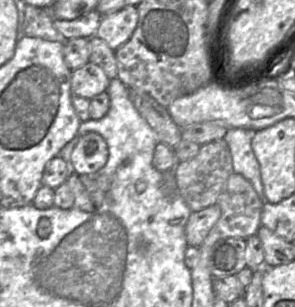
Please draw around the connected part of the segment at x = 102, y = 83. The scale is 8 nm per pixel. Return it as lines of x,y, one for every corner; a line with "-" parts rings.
91,61
72,71
71,91
73,96
91,100
93,97
107,91
110,79
103,69

